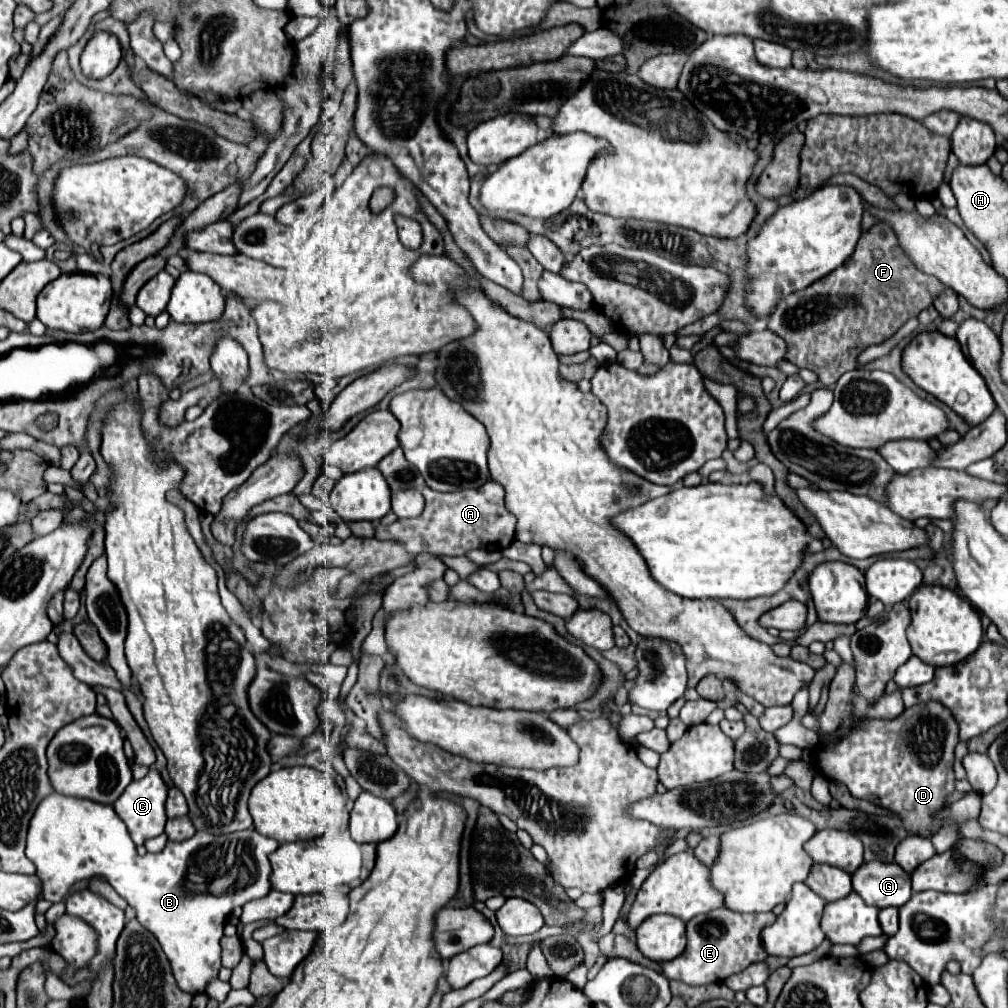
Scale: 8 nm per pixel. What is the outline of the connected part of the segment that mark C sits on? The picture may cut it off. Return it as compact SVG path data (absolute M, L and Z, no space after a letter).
M151 767L149 773L139 779L133 781L127 791L123 791L121 799L117 799L117 803L113 803L115 813L123 819L123 823L127 825L127 831L131 835L131 839L135 841L135 845L143 845L147 839L157 837L163 833L167 815L165 815L165 799L167 799L167 787L161 779L161 775Z

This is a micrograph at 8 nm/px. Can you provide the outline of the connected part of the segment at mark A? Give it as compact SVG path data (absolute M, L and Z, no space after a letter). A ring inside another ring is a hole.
M487 481L479 489L465 489L455 493L439 493L429 487L423 489L425 509L419 517L397 519L391 525L375 525L377 539L397 539L417 555L421 551L433 555L467 555L473 549L503 551L515 541L515 519L505 509L505 491L499 483Z

